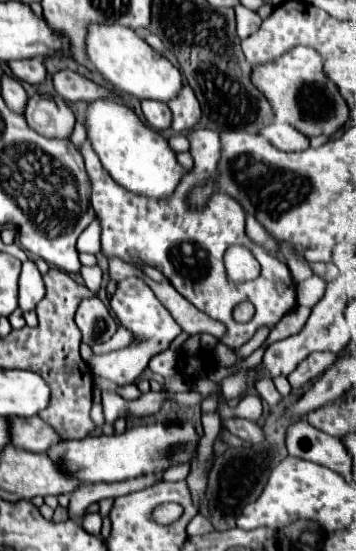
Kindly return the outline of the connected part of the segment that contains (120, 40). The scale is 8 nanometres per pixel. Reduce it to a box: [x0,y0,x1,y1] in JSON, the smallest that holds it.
[86,25,182,101]

